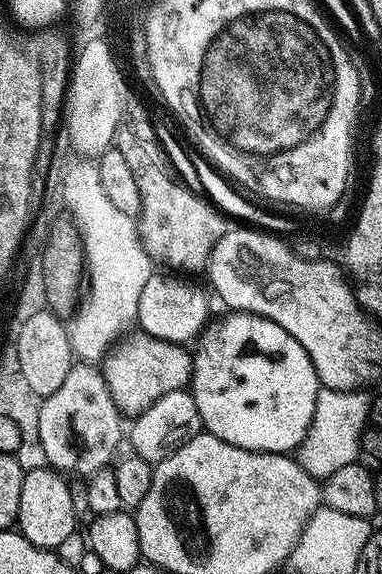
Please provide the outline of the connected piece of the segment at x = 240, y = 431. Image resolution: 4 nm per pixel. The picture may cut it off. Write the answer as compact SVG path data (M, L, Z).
M227 313L220 323L212 322L202 332L199 348L193 351L189 390L199 410L200 424L229 445L250 451L291 453L311 428L321 380L309 353L281 325L261 315Z

